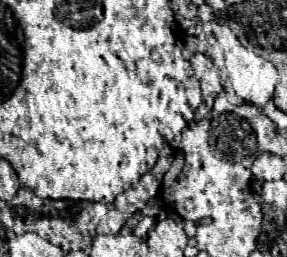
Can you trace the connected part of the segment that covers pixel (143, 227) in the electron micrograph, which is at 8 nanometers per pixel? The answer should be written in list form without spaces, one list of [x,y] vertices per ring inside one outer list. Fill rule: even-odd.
[[[145,216],[136,225],[133,233],[139,238],[146,237],[148,231],[154,226],[156,220],[154,218]]]

